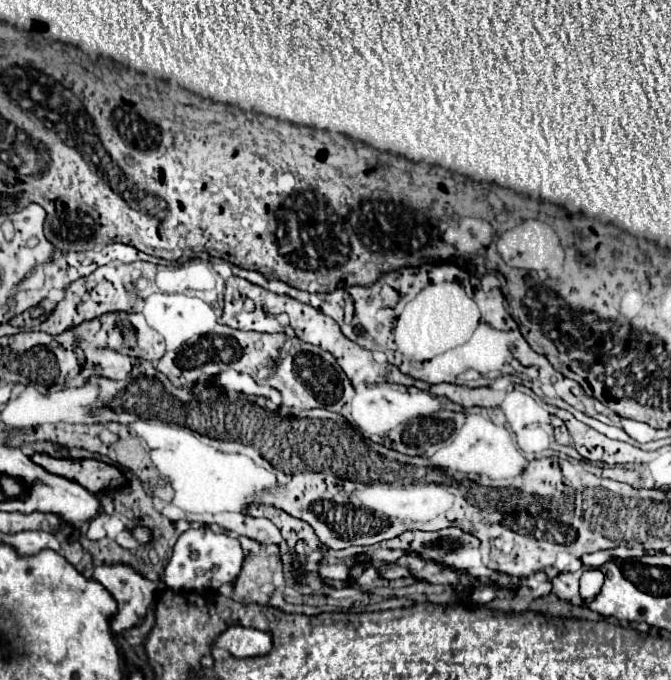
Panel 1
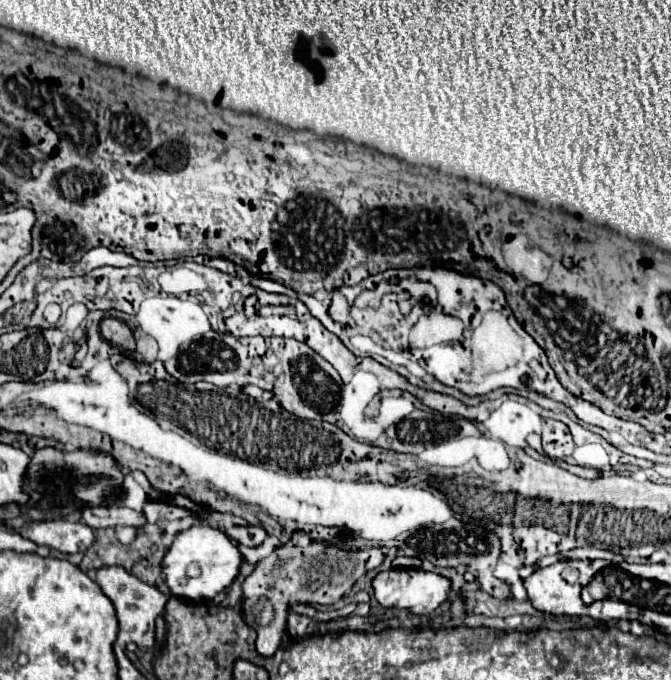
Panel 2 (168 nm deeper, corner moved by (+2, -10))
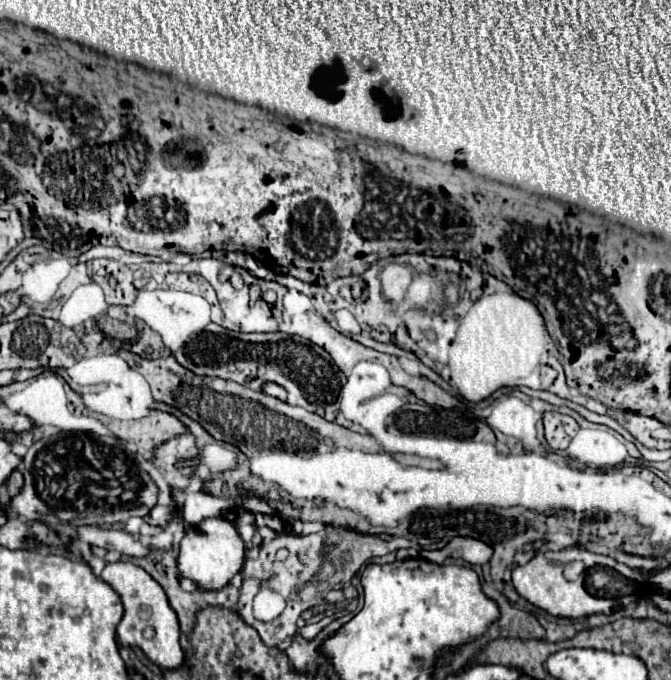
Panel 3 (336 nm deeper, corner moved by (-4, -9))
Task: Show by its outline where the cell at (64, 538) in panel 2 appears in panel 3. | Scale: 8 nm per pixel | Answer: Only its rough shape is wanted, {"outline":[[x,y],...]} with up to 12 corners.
{"outline":[[83,525],[75,539],[143,557],[149,547],[115,529]]}

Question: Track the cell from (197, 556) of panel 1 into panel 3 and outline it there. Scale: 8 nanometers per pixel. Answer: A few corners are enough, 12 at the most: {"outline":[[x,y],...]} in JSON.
{"outline":[[205,519],[185,531],[177,569],[205,591],[245,561],[235,525]]}

